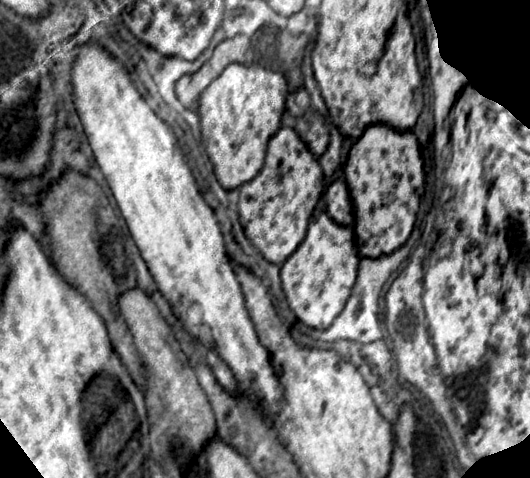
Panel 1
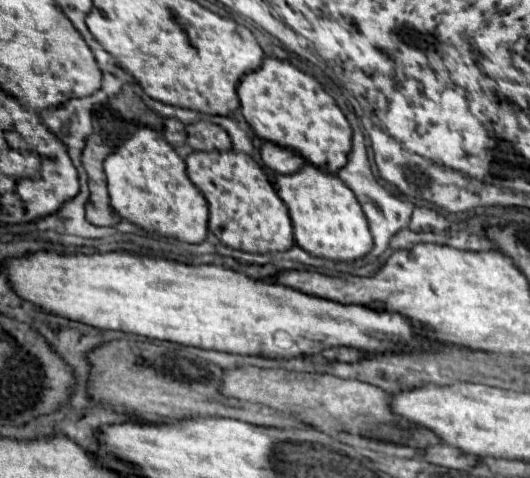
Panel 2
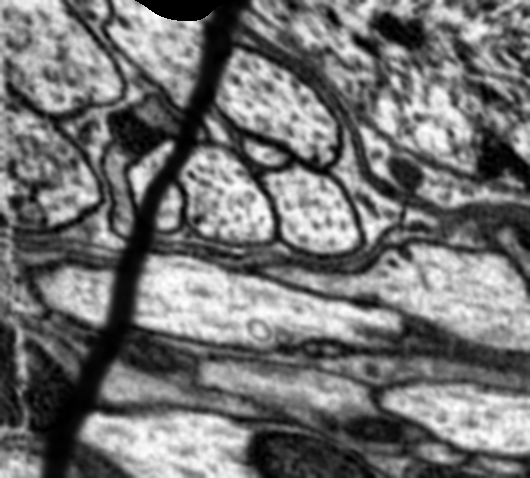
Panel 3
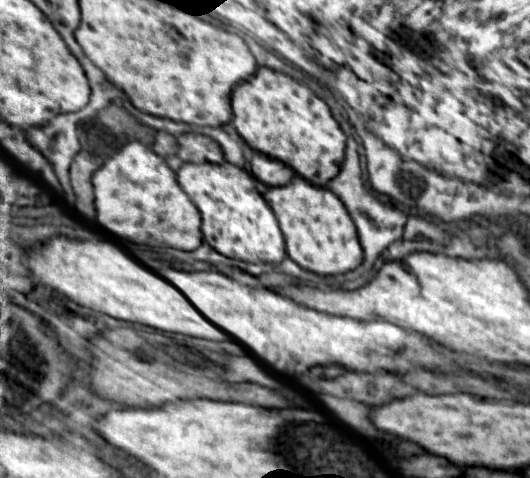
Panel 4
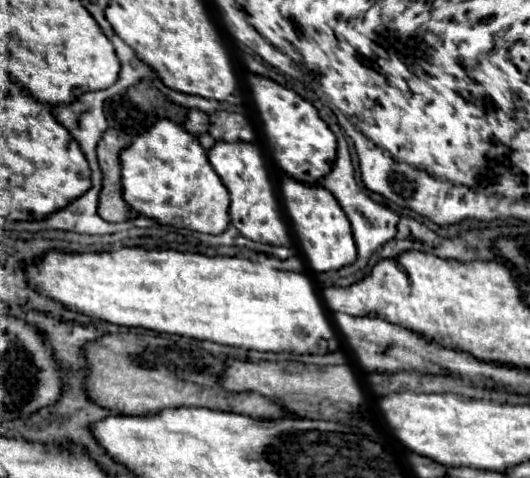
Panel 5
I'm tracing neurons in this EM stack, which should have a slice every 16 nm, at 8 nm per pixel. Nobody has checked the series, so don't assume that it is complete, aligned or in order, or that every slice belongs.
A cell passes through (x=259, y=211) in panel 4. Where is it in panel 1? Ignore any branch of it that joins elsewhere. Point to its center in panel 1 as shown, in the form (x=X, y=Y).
(x=274, y=209)

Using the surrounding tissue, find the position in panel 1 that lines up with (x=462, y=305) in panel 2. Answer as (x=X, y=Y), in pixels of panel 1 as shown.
(x=330, y=437)

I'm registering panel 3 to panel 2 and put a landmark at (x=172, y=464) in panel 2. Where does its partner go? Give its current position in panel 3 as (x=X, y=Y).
(x=151, y=456)

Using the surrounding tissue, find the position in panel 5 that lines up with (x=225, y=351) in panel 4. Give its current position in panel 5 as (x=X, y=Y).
(x=229, y=356)

